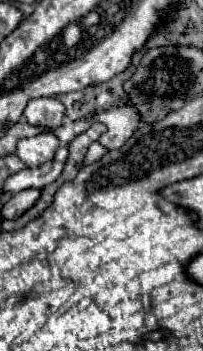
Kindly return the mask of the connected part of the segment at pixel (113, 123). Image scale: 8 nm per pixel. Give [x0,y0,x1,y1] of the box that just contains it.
[90,105,140,151]

